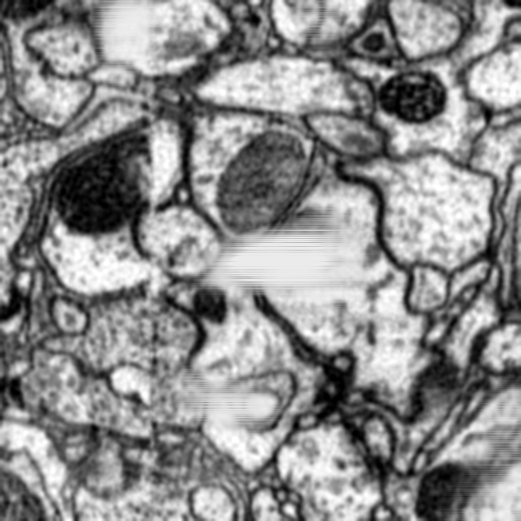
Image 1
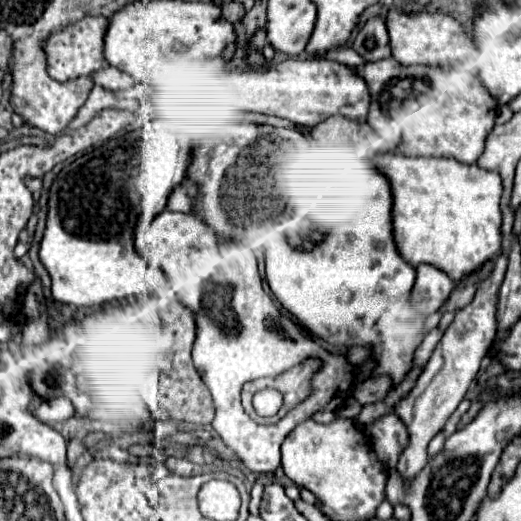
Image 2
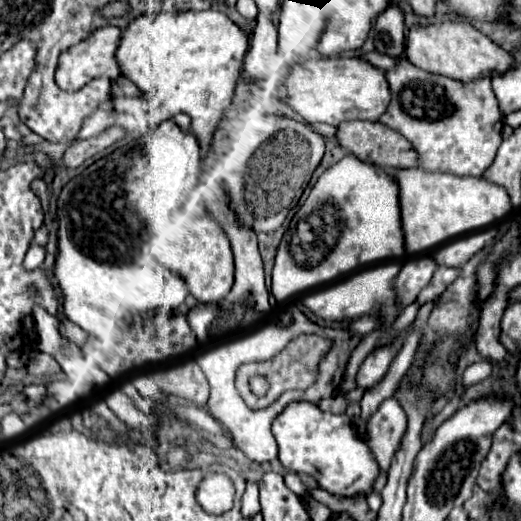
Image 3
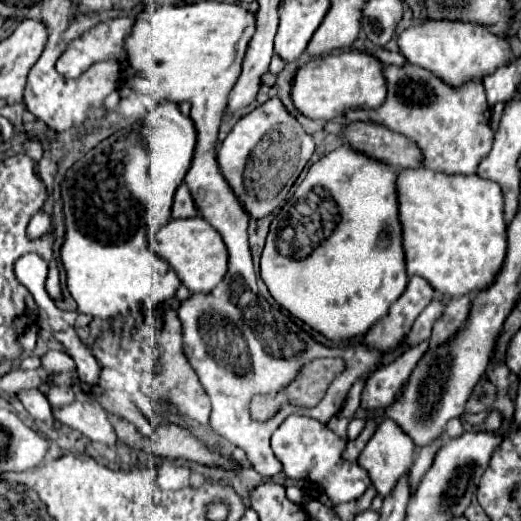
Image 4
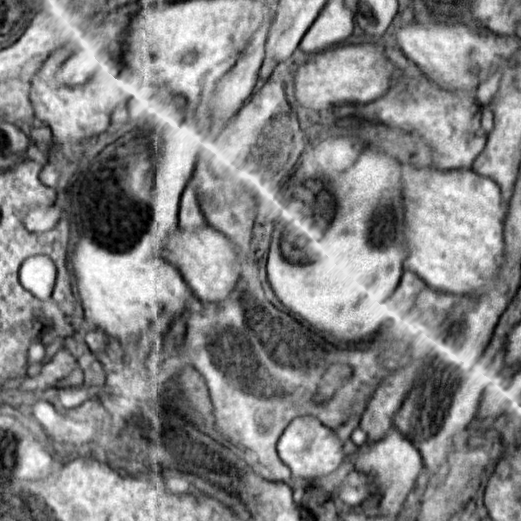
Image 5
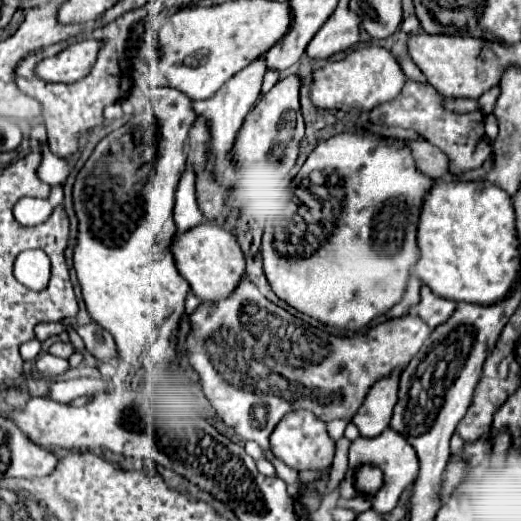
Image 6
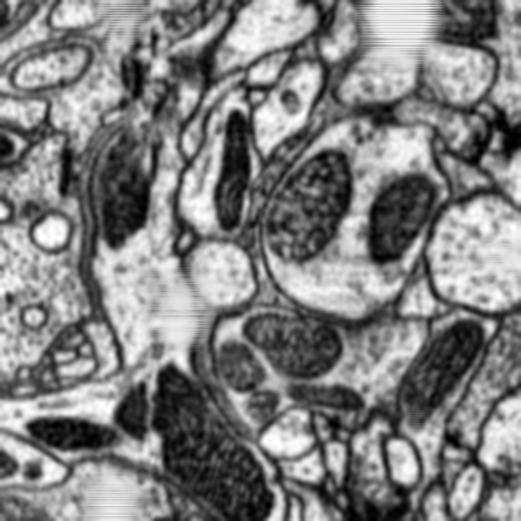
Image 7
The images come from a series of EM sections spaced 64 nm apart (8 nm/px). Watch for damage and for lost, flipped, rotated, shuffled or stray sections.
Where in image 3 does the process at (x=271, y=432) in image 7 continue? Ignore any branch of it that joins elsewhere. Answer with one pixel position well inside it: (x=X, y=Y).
(x=325, y=445)

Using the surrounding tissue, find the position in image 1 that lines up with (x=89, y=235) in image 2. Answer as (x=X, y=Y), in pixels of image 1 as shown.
(x=95, y=231)

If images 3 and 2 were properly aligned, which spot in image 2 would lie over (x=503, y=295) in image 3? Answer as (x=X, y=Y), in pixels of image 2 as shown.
(x=513, y=316)

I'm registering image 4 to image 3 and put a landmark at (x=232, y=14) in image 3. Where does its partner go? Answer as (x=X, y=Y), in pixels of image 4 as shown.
(x=234, y=1)

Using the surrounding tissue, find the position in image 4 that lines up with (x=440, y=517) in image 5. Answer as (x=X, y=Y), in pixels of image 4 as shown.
(x=434, y=512)

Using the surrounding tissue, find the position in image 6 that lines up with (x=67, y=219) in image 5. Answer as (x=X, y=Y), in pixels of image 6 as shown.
(x=61, y=214)

